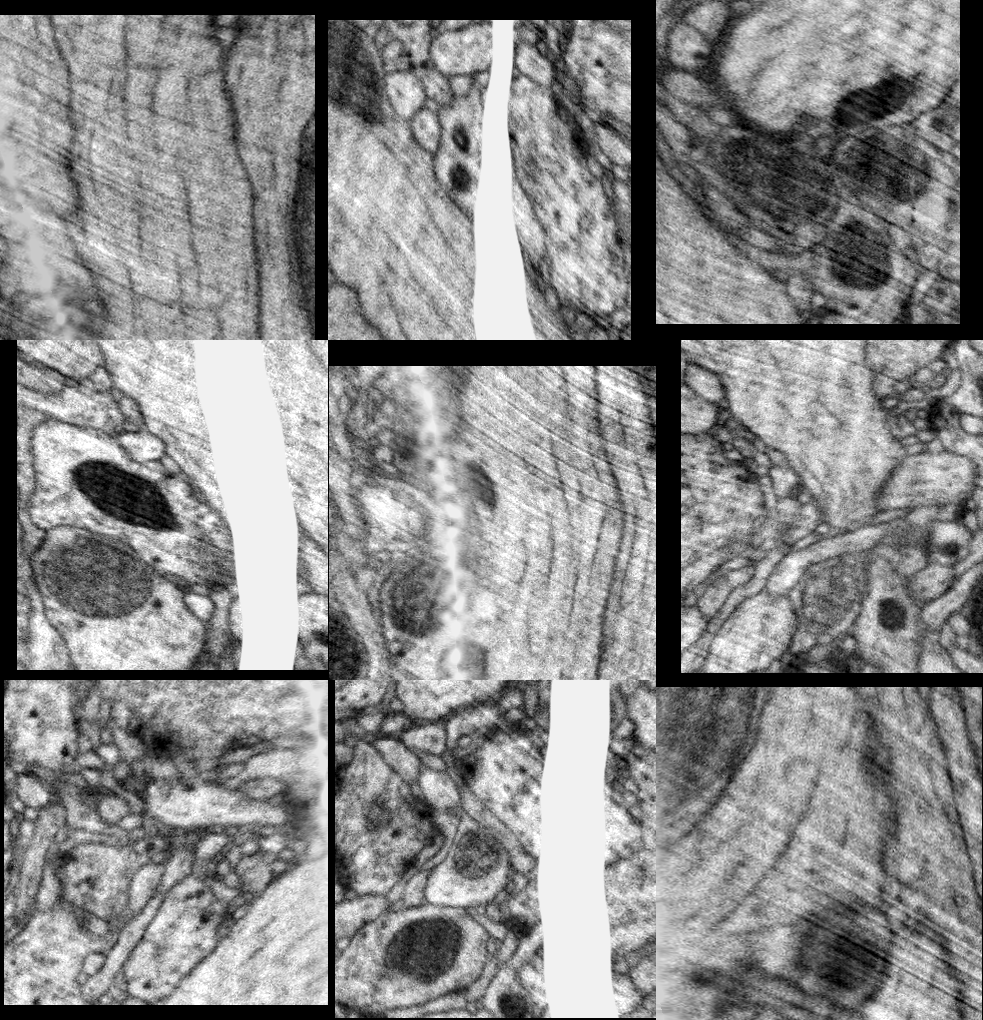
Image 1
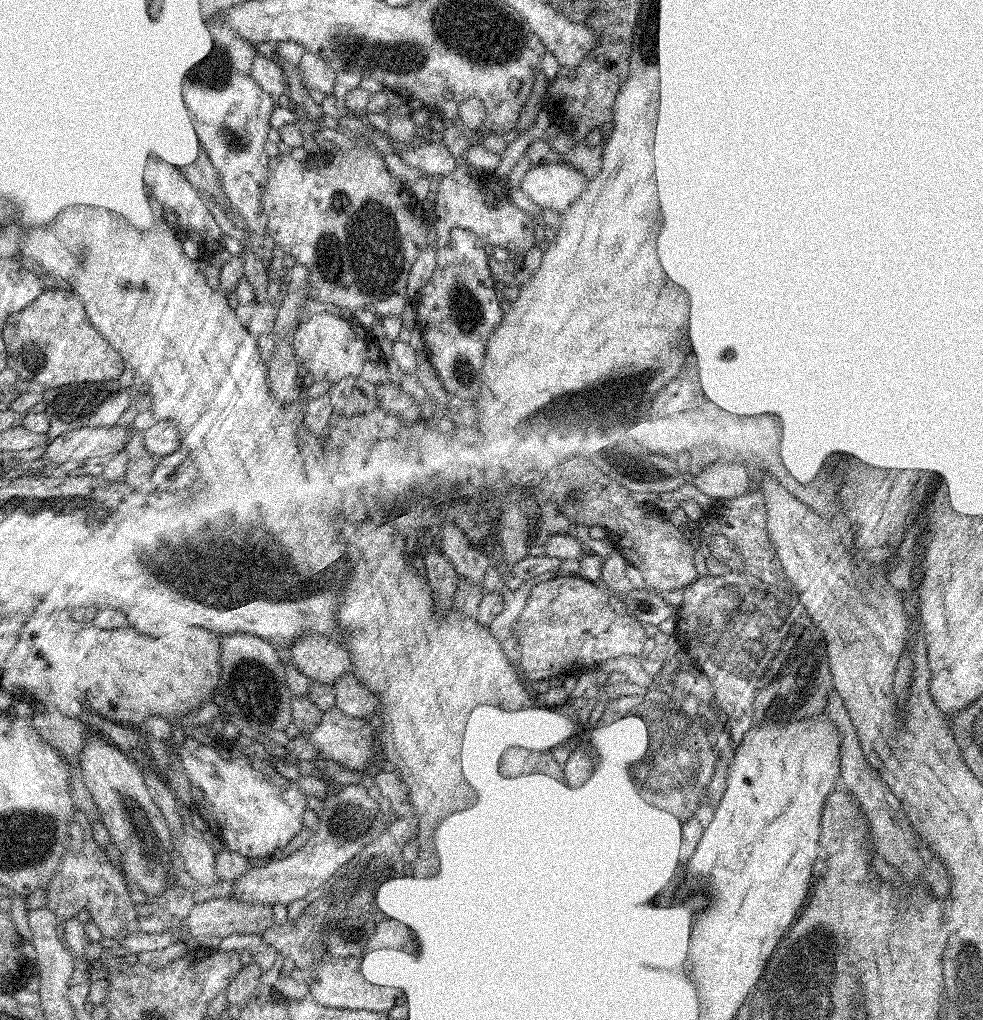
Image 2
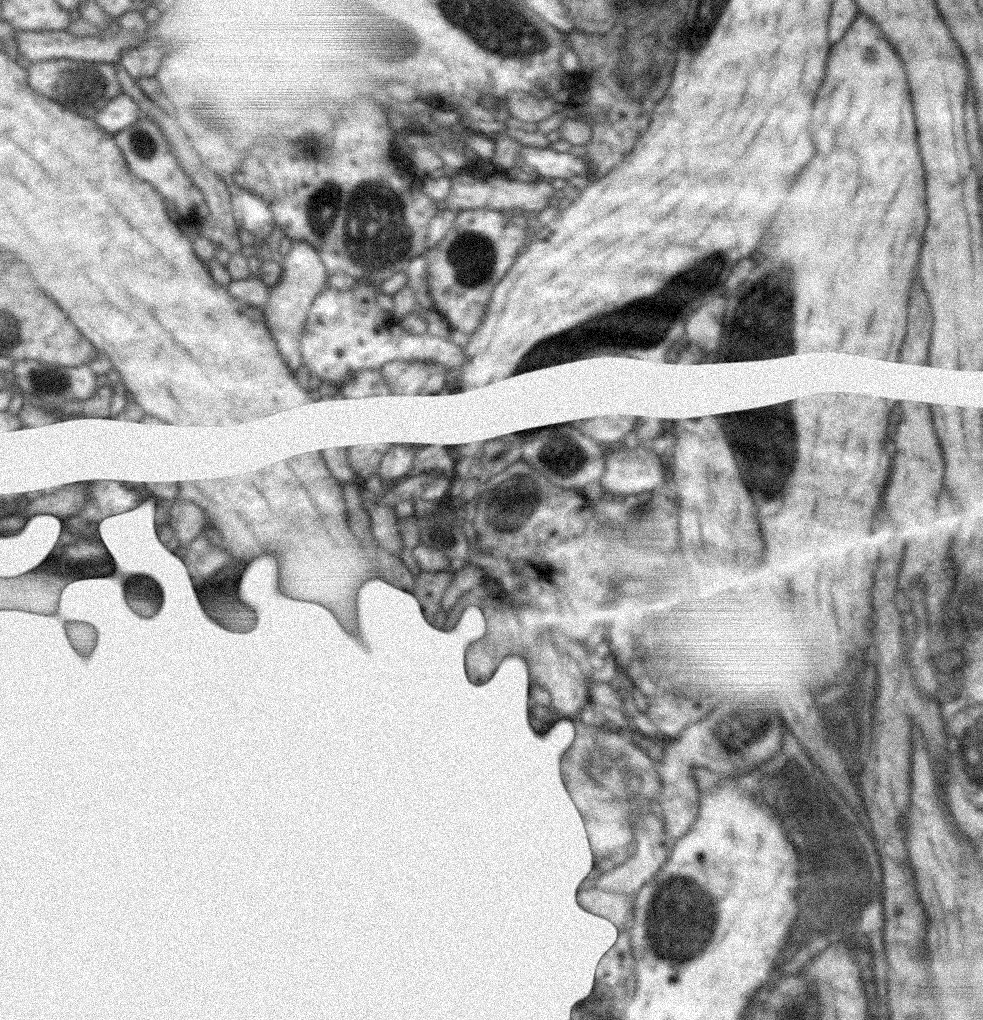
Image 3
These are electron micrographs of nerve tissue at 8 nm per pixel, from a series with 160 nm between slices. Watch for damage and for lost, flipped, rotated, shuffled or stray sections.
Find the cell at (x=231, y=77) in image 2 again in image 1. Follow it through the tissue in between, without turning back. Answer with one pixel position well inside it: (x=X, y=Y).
(x=574, y=216)

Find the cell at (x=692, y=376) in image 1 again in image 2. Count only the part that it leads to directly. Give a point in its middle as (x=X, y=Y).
(x=354, y=700)

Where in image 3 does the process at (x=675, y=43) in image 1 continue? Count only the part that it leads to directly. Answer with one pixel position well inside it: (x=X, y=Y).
(x=397, y=462)

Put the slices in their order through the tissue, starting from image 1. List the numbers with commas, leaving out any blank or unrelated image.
1, 3, 2

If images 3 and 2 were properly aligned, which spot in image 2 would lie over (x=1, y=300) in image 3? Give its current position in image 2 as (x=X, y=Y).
(x=35, y=322)

